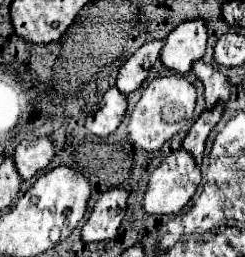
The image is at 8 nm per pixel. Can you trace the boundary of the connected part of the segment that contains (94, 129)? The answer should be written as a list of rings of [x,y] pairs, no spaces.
[[[110,87],[100,101],[100,109],[94,115],[86,117],[86,131],[96,137],[108,137],[116,131],[122,117],[126,113],[126,97],[116,89]]]

